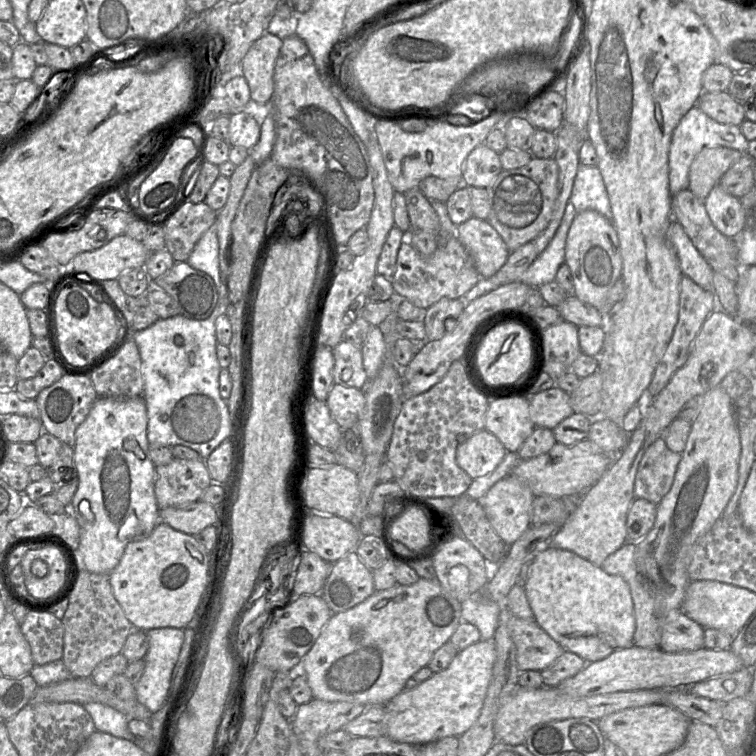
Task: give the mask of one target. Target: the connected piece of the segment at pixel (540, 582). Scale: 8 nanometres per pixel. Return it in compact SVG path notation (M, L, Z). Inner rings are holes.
M546 545L534 557L524 590L535 622L565 651L583 658L585 666L586 662L600 661L634 645L636 621L633 599L629 585L621 576L607 574L602 567L571 551Z

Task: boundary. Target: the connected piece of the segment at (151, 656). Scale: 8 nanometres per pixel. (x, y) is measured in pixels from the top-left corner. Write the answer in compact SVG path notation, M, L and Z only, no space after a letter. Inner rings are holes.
M165 627L148 630L146 636L148 650L143 658L144 672L135 684L136 699L151 713L155 713L167 700L184 632L183 629Z

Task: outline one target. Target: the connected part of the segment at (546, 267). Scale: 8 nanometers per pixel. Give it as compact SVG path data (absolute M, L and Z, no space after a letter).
M569 202L561 223L548 246L516 281L539 288L555 280L559 267L565 262L566 238L576 214L574 206Z

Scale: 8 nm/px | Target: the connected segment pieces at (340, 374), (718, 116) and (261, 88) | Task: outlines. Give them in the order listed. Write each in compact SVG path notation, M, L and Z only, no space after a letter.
M341 341L334 349L333 380L344 387L364 389L368 377L363 366L362 350L353 344Z
M727 91L703 92L697 106L721 124L740 126L746 120L743 102L733 98Z
M266 31L252 44L241 62L242 76L248 83L251 99L256 103L272 101L274 68L282 45L283 39Z

